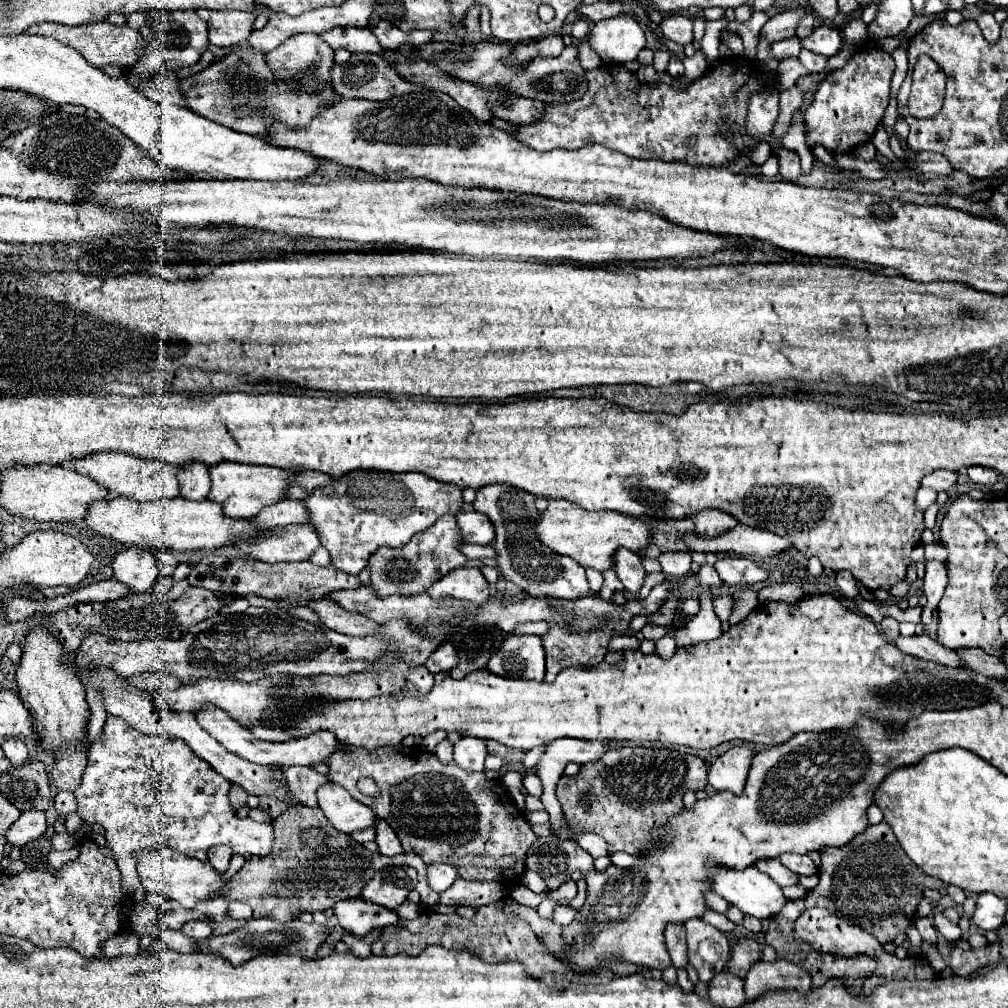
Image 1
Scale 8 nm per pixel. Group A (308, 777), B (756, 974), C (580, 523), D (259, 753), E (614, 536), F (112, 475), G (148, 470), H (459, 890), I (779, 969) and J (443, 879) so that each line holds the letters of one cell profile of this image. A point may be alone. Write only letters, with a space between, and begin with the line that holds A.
A
B I
C E
D
F G
H
J

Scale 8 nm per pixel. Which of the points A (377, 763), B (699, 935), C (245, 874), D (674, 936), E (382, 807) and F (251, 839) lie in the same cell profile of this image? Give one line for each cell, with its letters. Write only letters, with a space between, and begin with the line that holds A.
A E
B
C
D
F

